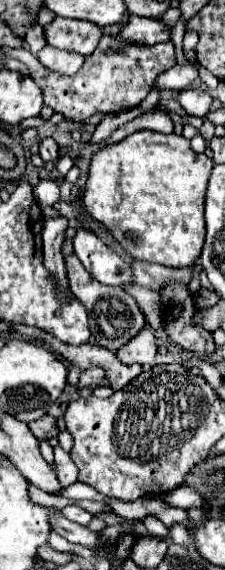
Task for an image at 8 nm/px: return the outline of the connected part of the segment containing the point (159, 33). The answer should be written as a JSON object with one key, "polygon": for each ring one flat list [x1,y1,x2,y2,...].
{"polygon":[[131,16,127,26,123,26,119,34,129,44,145,44,145,46,169,40,169,30,161,20,139,18,139,16]]}

